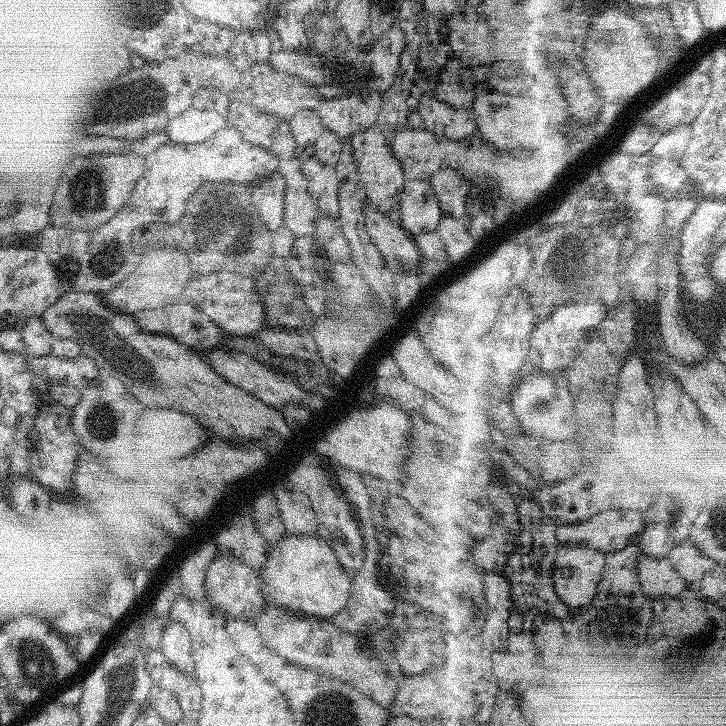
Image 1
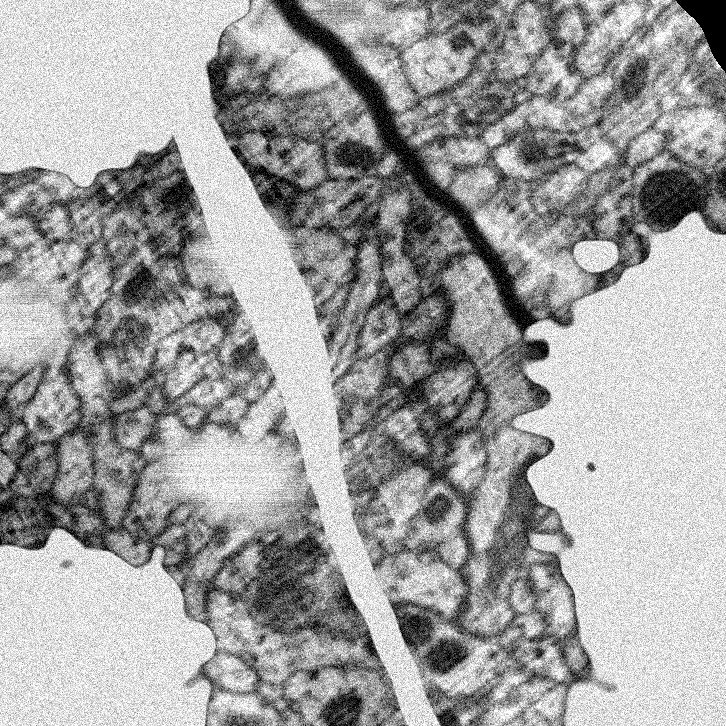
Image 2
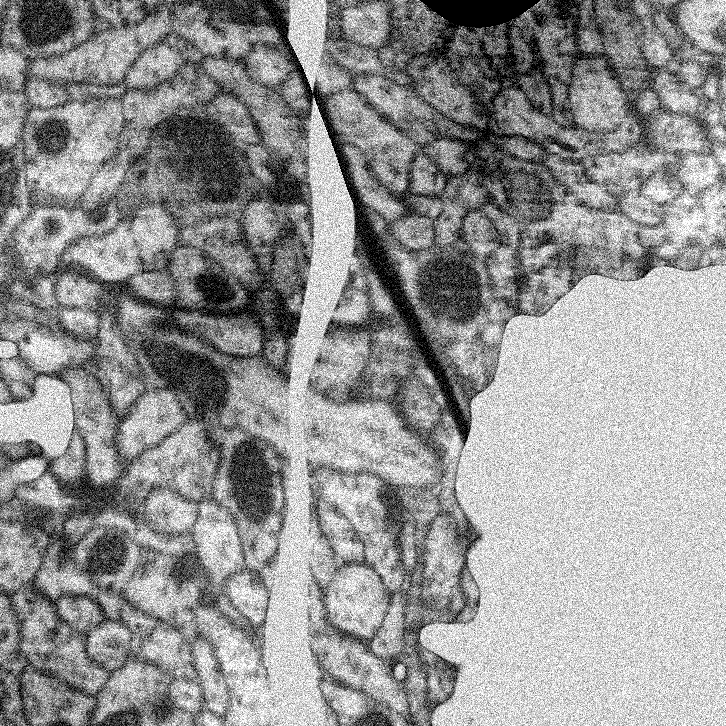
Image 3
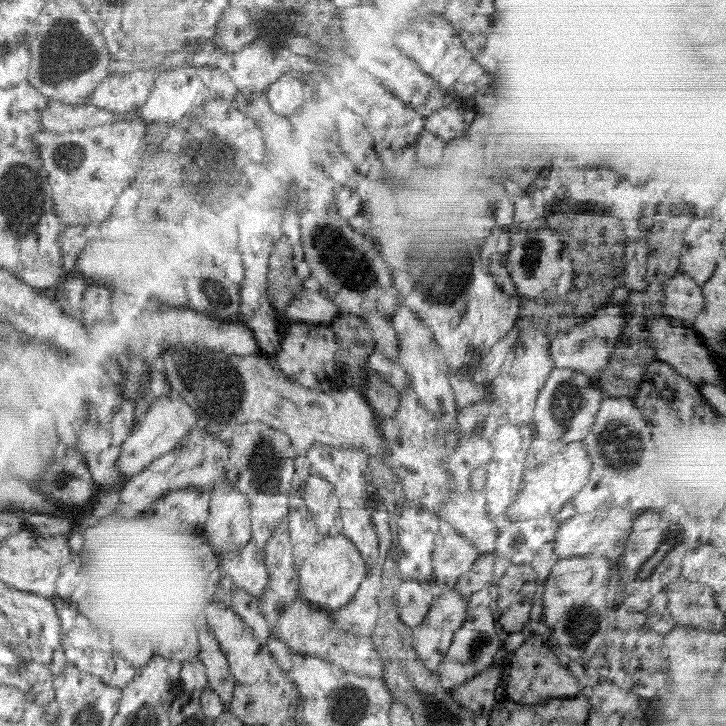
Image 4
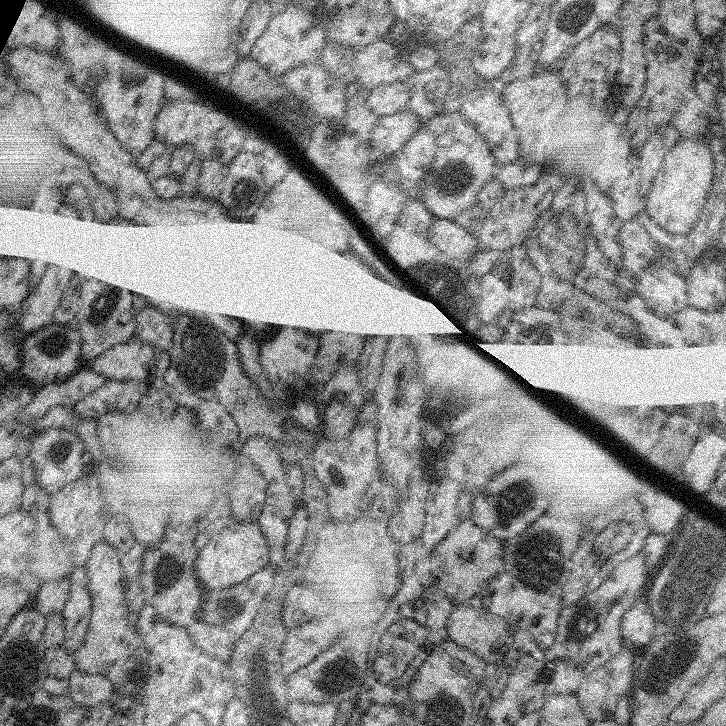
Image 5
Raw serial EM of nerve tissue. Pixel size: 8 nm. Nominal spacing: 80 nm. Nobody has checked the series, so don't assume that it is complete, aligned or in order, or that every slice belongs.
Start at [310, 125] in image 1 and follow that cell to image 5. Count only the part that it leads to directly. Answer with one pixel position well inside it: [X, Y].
[387, 100]

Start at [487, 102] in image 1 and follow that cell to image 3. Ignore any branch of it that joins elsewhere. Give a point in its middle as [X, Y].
[514, 116]

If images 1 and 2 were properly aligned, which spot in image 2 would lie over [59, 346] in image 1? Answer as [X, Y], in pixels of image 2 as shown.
[524, 608]

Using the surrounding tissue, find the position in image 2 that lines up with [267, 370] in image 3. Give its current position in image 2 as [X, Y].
[484, 421]

